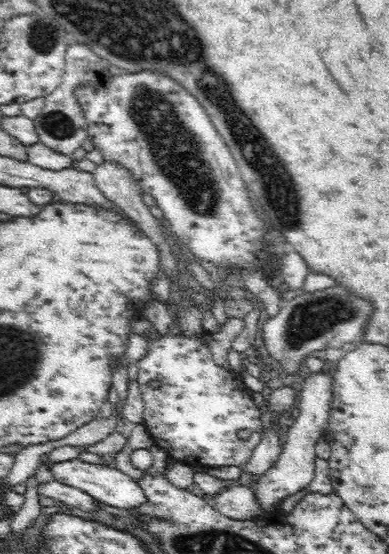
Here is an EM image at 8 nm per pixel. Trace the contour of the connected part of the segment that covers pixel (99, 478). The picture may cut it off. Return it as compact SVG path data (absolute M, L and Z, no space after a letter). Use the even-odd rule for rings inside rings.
M72 459L71 461L53 463L52 466L48 466L48 470L58 482L79 488L96 500L110 506L116 506L116 508L137 509L147 499L140 481L132 479L132 477L124 474L114 466L109 467L107 465L88 463L80 459Z

